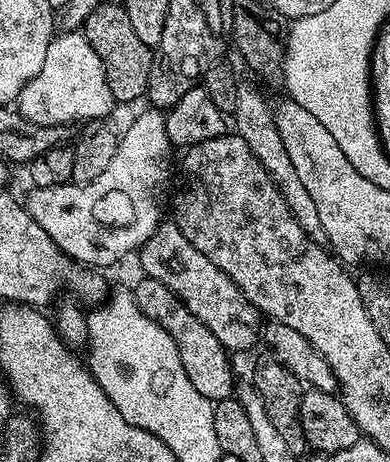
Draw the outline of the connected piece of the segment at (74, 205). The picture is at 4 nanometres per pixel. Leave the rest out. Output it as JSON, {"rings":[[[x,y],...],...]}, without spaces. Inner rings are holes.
{"rings":[[[145,109],[134,119],[134,124],[127,129],[126,132],[121,132],[118,148],[116,149],[116,157],[112,157],[111,163],[104,168],[104,173],[100,173],[100,177],[96,177],[96,181],[91,183],[76,183],[69,182],[64,185],[52,185],[51,187],[35,187],[29,188],[26,199],[24,198],[24,206],[26,212],[32,217],[32,221],[36,221],[36,225],[40,225],[40,229],[44,229],[44,233],[48,233],[48,237],[52,237],[52,241],[56,241],[56,245],[65,255],[70,256],[75,263],[83,265],[102,265],[98,263],[114,263],[117,259],[122,259],[126,254],[137,252],[148,241],[148,237],[152,237],[152,233],[158,228],[158,224],[163,222],[162,215],[162,194],[166,191],[166,186],[170,183],[170,154],[172,148],[168,141],[168,133],[166,132],[166,117],[161,110]]]}

